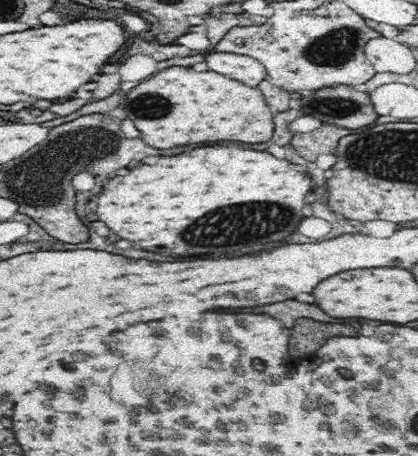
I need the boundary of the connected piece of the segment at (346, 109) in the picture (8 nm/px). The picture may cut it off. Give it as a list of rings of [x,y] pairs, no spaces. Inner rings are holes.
[[[346,84],[301,91],[299,104],[303,115],[322,120],[325,125],[335,124],[354,130],[374,125],[378,116],[369,94]]]

